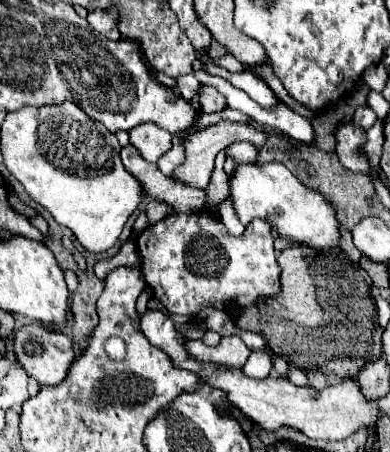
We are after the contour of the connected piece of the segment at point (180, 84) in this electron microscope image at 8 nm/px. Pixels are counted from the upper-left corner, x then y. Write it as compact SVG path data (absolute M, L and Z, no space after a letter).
M188 74L176 78L176 88L186 101L191 100L191 93L196 93L196 85L200 82L193 74Z

